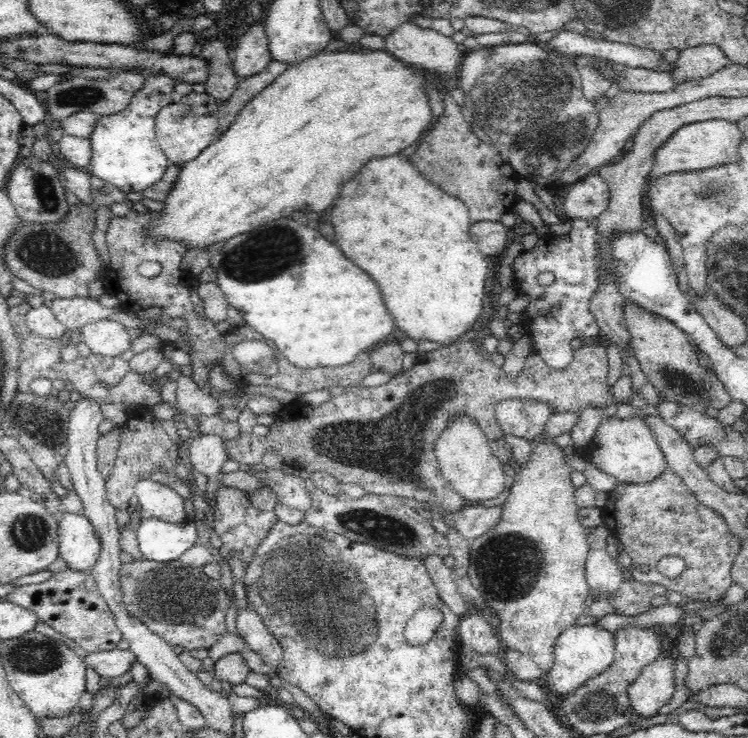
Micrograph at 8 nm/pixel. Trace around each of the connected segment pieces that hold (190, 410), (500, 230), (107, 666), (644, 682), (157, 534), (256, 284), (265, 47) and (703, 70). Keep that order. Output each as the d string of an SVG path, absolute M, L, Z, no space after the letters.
M187 375L175 380L177 384L178 408L185 416L212 416L221 412L217 395L212 391L197 388L195 382Z
M500 221L472 223L469 233L476 243L478 250L487 257L490 255L501 256L512 238L508 228Z
M112 649L89 653L83 658L87 668L93 668L100 676L107 679L128 675L135 660L130 649Z
M660 657L642 669L638 678L628 687L630 708L635 719L651 717L664 706L674 690L674 659Z
M146 516L137 527L137 541L144 559L154 562L176 561L196 546L198 528L193 519L182 522L164 522Z
M290 218L266 222L262 230L254 228L252 232L225 240L224 246L210 257L210 267L216 271L215 282L226 297L227 304L242 314L246 325L274 341L280 354L298 368L348 364L358 354L390 342L388 337L394 332L394 317L386 312L380 290L372 278L354 266L336 244Z
M254 24L239 38L234 49L232 69L240 78L248 78L268 67L272 61L267 32L263 24Z
M702 44L681 50L675 64L672 76L678 83L684 83L712 76L730 62L719 46Z

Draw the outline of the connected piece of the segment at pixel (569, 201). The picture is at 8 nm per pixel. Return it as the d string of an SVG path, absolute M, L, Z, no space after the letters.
M598 174L582 177L563 197L563 212L570 219L597 219L608 208L609 186Z

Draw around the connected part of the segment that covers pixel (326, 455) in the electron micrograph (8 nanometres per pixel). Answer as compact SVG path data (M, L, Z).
M458 341L457 343L452 343L444 348L438 348L438 350L432 350L432 352L428 354L424 354L421 356L421 359L410 369L403 372L401 375L394 376L394 378L390 379L386 384L382 384L374 387L358 387L358 384L348 386L347 391L345 393L341 393L338 395L331 395L332 398L328 400L328 402L324 402L321 406L308 406L306 404L302 404L298 408L294 408L292 405L286 405L281 408L275 415L273 424L268 425L268 434L263 437L257 436L250 431L240 432L240 434L235 439L225 439L225 449L227 458L230 460L237 460L240 463L246 463L249 465L262 463L262 457L268 452L268 450L273 450L278 456L282 456L283 462L286 465L296 466L300 469L305 469L310 473L313 472L328 472L328 474L332 474L334 478L337 478L340 482L354 482L354 484L358 484L358 486L362 486L366 493L370 494L378 494L382 496L393 496L393 497L402 497L402 498L414 498L418 500L418 502L431 502L434 504L432 508L432 512L429 513L429 516L436 516L436 514L443 515L444 513L453 513L454 511L459 511L461 508L464 508L466 504L465 498L462 495L459 495L454 489L451 488L451 484L443 477L439 462L437 461L437 456L435 453L435 442L436 439L445 431L446 425L448 422L452 422L454 418L458 418L458 416L468 416L472 418L476 423L478 423L478 427L484 431L486 437L488 437L489 441L498 440L498 438L502 438L505 436L505 432L500 429L498 426L498 422L495 416L495 407L504 400L507 399L519 399L522 401L537 401L544 402L552 407L552 411L554 413L580 413L584 408L588 406L594 407L608 407L615 402L614 395L612 393L612 389L610 389L610 384L608 384L608 359L606 357L607 349L604 346L596 346L593 344L592 346L582 346L578 348L574 352L573 361L562 370L552 369L546 365L546 363L542 360L540 355L530 354L528 358L525 360L525 364L522 366L522 370L516 376L510 376L504 372L501 368L496 366L496 364L492 363L490 360L490 354L483 350L483 346L477 346L474 341L468 342Z

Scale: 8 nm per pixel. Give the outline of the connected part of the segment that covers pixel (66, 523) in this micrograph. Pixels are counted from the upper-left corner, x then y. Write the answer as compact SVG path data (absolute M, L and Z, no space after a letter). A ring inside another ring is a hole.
M85 514L59 515L59 557L70 570L87 571L102 552L102 542Z

